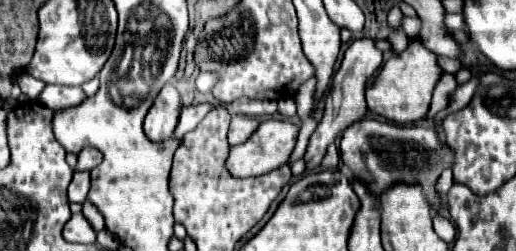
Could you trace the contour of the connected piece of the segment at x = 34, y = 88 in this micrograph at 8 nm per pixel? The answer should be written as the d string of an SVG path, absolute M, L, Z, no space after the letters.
M25 71L23 75L19 75L19 77L17 77L17 83L19 83L19 87L21 87L23 95L31 97L33 101L41 95L41 91L43 91L43 87L45 87L45 83L43 83L43 81L37 81L37 79L35 79L35 77L31 77L27 71Z

